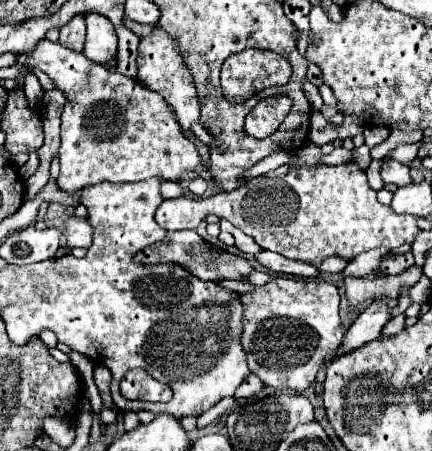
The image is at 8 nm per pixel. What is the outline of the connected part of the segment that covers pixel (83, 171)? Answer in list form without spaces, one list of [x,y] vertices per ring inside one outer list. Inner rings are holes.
[[[42,40],[28,54],[16,56],[18,64],[46,72],[64,92],[62,146],[58,186],[64,192],[78,192],[96,182],[146,180],[152,176],[182,182],[192,176],[200,162],[194,144],[180,132],[180,126],[166,100],[120,72],[92,64],[84,54],[64,48],[58,42]]]

